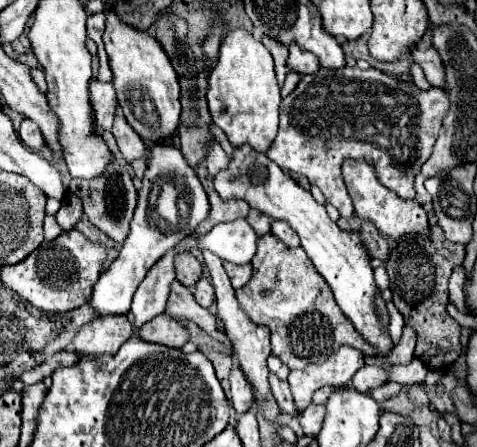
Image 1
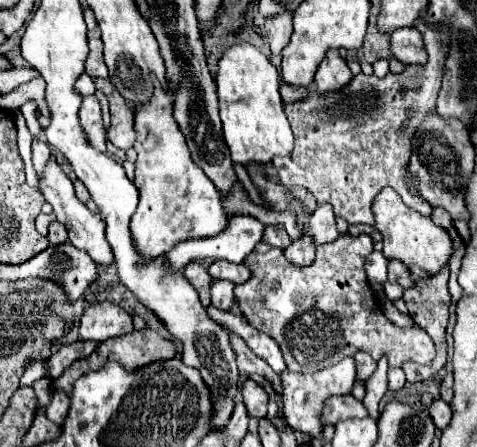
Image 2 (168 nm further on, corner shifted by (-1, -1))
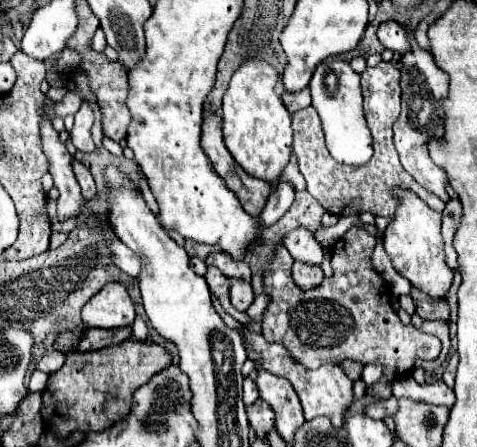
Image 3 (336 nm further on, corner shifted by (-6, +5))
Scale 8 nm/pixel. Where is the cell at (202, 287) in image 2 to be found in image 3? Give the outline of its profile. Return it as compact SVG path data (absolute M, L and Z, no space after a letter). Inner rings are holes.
M208 266L208 270L206 270L206 282L208 282L208 286L210 286L210 292L218 298L218 302L222 304L222 308L234 318L234 320L238 320L240 324L244 324L246 322L246 316L242 314L242 312L238 312L238 310L234 310L234 306L230 304L230 296L228 296L228 290L226 290L226 286L230 286L230 278L226 278L218 268L214 268L214 266Z

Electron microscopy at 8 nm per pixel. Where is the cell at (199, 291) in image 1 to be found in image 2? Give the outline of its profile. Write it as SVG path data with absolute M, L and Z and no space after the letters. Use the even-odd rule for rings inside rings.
M225 280L213 282L213 286L211 286L213 306L217 306L217 308L221 308L221 310L231 310L231 306L235 304L233 288L235 288L233 282L225 282Z

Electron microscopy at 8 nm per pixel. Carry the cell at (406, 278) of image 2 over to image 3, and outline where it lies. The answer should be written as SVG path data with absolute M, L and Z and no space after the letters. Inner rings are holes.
M412 286L410 292L416 312L420 314L420 318L430 318L430 320L448 320L448 302L446 298L430 298L430 294L418 290L416 286Z

